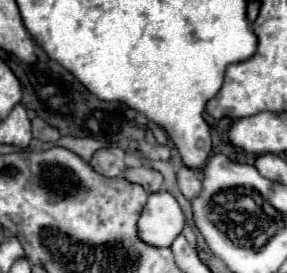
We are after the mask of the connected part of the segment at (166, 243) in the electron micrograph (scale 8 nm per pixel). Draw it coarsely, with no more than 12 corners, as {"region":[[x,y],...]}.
{"region":[[167,191],[151,193],[139,237],[171,247],[185,217]]}

